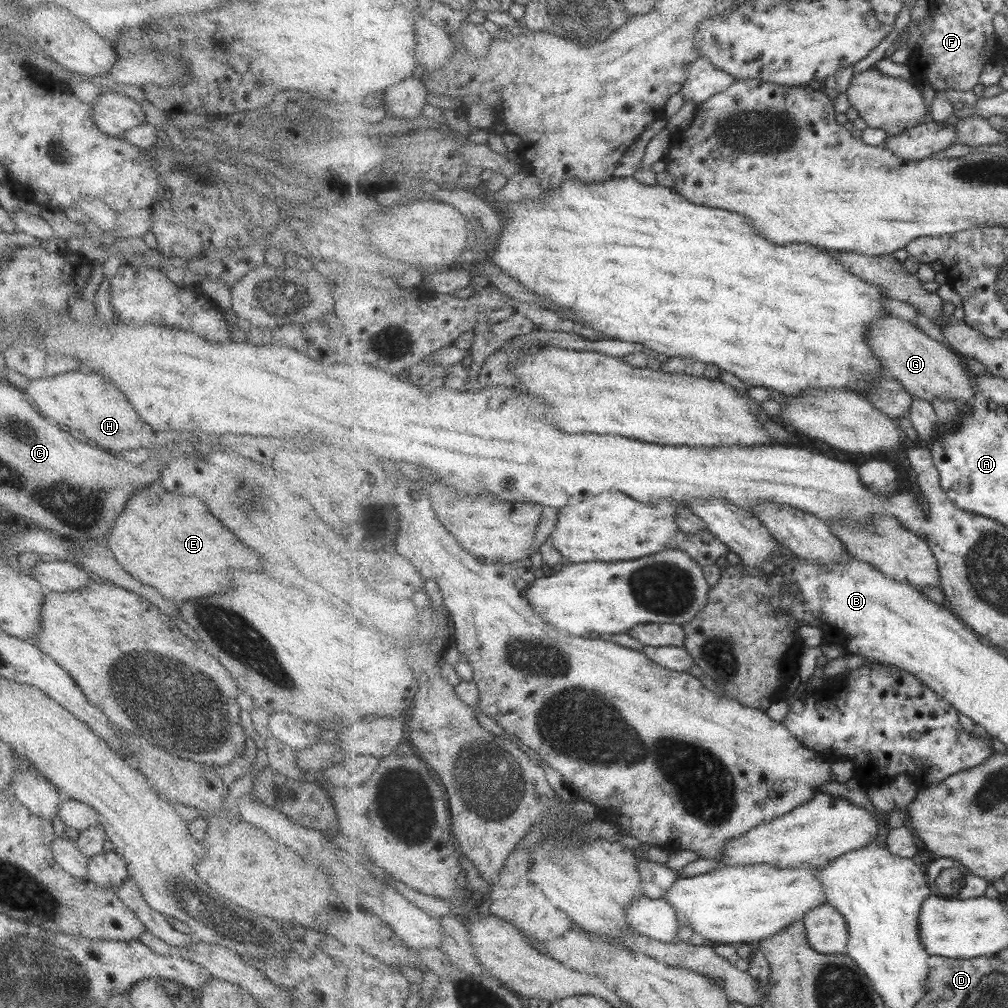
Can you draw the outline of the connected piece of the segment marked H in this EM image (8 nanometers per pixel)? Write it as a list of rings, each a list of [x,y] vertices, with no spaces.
[[[82,370],[63,372],[49,378],[33,378],[25,382],[23,392],[31,406],[55,424],[65,424],[108,452],[119,455],[122,451],[150,448],[155,431],[137,414],[117,387],[107,383],[97,373],[81,374]]]

